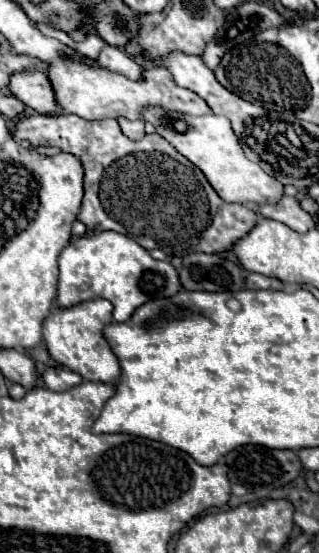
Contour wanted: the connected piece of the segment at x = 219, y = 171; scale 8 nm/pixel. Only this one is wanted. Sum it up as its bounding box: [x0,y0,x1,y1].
[143,109,283,205]

